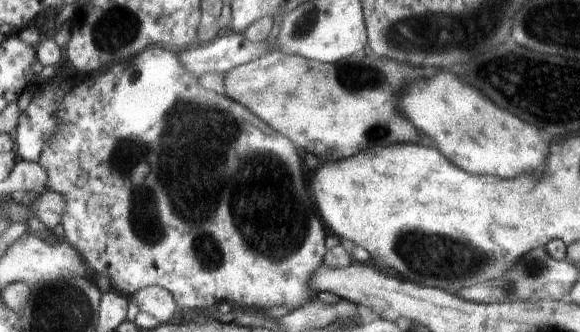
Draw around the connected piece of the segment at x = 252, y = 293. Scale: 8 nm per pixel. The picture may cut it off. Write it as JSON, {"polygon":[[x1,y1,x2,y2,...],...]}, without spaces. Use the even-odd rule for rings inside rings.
{"polygon":[[160,46,149,47,145,50,143,55,133,57,131,61,115,63,111,67,113,67,111,71,109,71,108,68,94,75,80,86,77,86,76,90,72,94,69,94,69,97,66,97,65,105,58,113,60,120,64,121,64,128,58,133,55,141,43,152,43,157,40,161,41,165,49,172,50,180,48,184,50,191,59,192,68,197,68,208,65,212,63,223,65,241,74,245,84,255,84,258,96,271,97,275,103,274,104,276,109,276,113,280,115,289,123,292,125,295,132,296,140,289,149,286,159,286,173,294,174,300,178,302,179,310,183,307,185,307,185,309,207,309,207,307,215,305,216,302,230,303,234,306,235,310,251,309,252,311,261,312,276,305,287,305,287,307,294,310,303,304,307,304,307,301,311,299,311,288,314,288,314,286,310,285,310,277,314,276,314,273,321,268,326,246,323,245,323,239,326,239,326,237,325,229,323,229,323,225,321,225,321,221,319,221,319,217,317,217,317,207,315,207,316,201,313,201,313,197,311,197,311,193,309,193,309,187,307,187,307,181,305,181,305,175,303,175,303,167,301,167,303,161,301,161,301,157,297,155,297,149,295,149,295,145,291,143,290,138,280,134,278,130,271,131,271,129,269,129,270,125,267,125,267,122,263,123,259,116,253,115,253,111,247,109,246,106,241,105,241,103,203,87,198,79,186,70,178,58,177,52,171,49,165,49]]}

